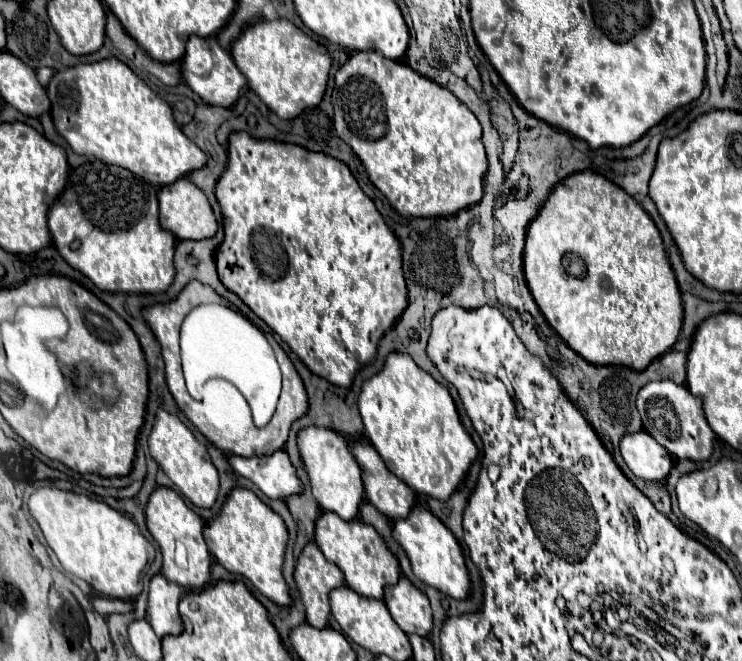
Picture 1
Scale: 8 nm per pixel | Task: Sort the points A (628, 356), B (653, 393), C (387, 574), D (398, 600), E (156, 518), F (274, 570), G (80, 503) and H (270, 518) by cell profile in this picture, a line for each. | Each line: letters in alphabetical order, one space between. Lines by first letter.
A
B
C
D
E
F H
G

